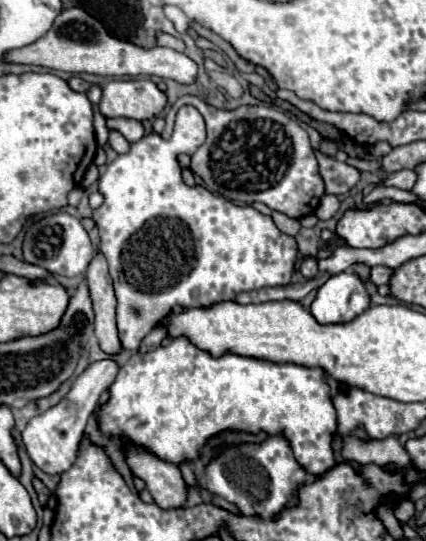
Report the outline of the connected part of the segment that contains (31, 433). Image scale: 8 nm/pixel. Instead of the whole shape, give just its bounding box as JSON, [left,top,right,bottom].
[21,358,117,474]

